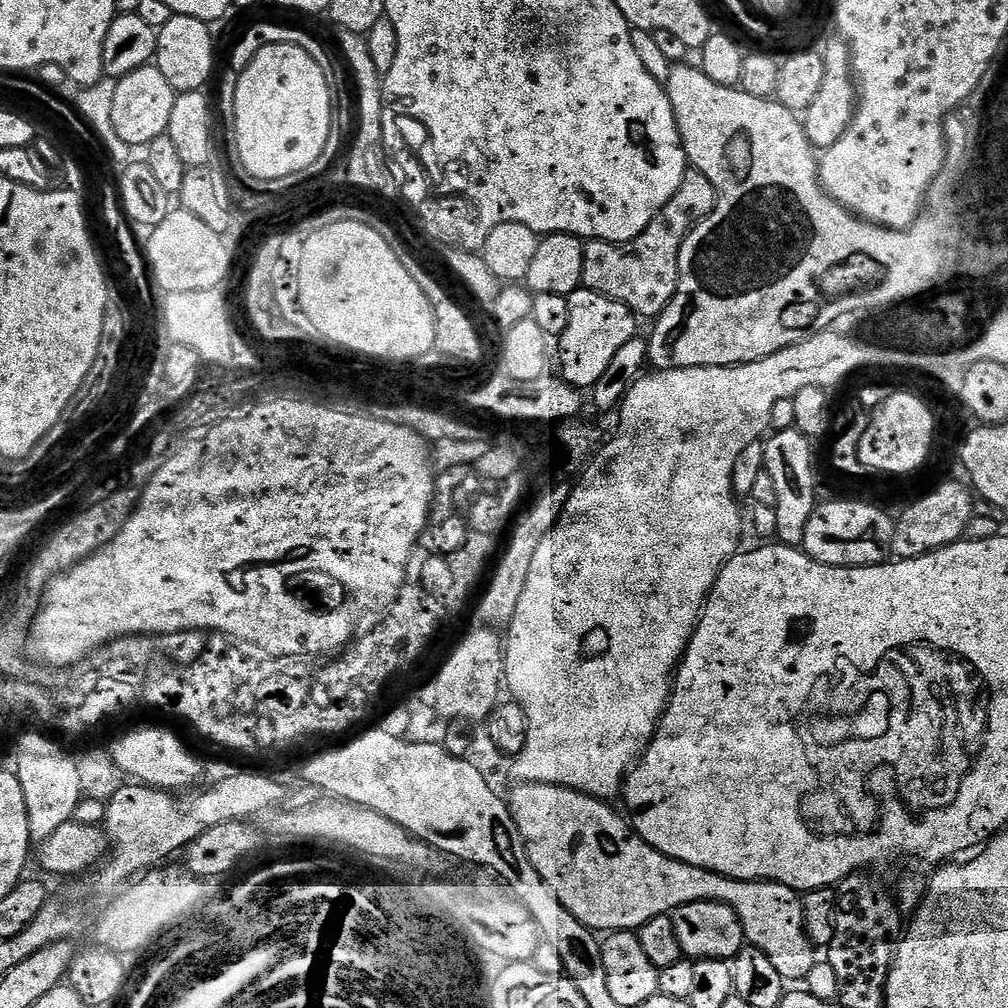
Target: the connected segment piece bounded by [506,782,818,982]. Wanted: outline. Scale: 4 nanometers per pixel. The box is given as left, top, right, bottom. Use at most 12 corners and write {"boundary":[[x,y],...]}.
{"boundary":[[517,783],[534,870],[597,934],[729,904],[786,982],[818,952],[792,888],[671,860],[611,803]]}

